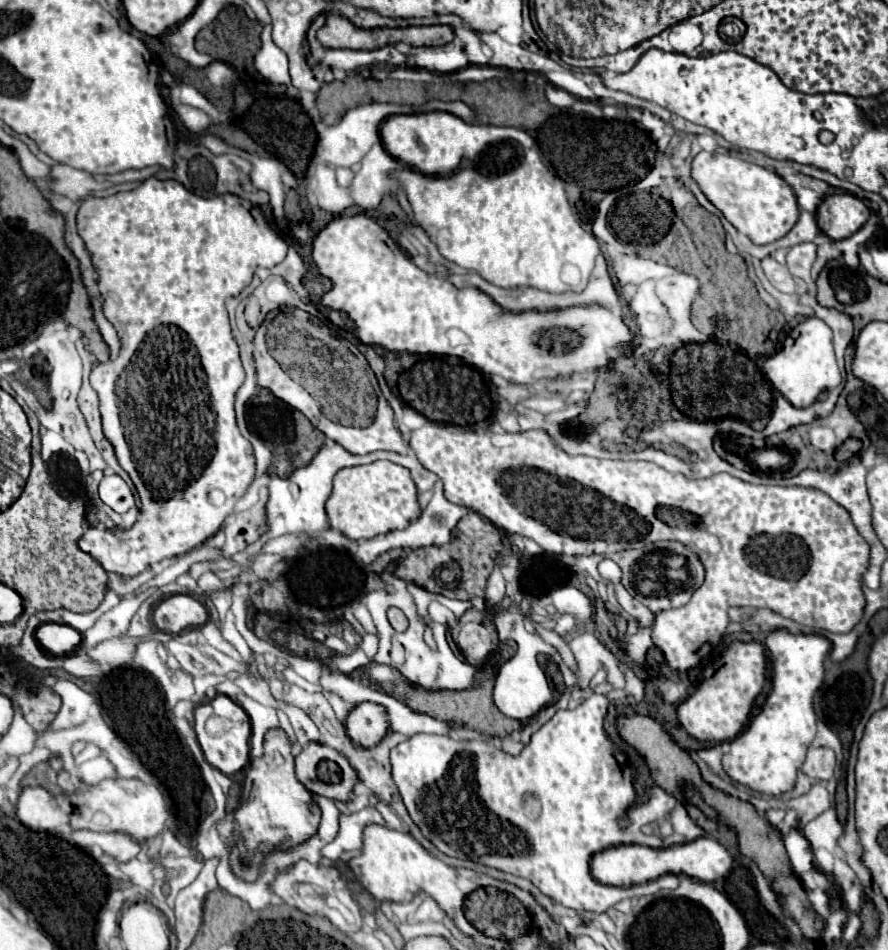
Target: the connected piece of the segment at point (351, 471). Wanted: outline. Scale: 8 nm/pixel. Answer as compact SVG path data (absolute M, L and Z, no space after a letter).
M377 460L367 466L353 466L353 468L343 468L337 472L333 478L333 494L329 496L325 504L331 528L343 532L347 538L361 540L361 538L375 538L379 534L387 534L395 528L407 528L411 522L415 522L421 516L421 506L419 506L419 492L417 486L413 484L413 478L409 476L409 470L393 464L389 460Z

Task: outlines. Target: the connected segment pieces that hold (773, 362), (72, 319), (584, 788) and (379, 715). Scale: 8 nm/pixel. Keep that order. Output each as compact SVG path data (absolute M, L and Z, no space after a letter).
M807 318L805 322L801 322L791 337L786 338L785 348L767 358L762 371L771 380L771 384L797 408L813 404L823 390L835 388L843 380L833 356L831 328L821 318Z
M77 292L77 296L69 296L69 304L63 312L63 320L75 328L79 328L99 362L109 360L109 346L99 334L99 328L93 320L93 310L87 292Z
M593 694L575 710L557 710L557 714L531 736L531 742L519 756L509 756L491 744L475 740L457 742L449 736L411 736L391 750L393 782L397 784L413 822L443 854L473 860L483 866L527 878L545 896L567 908L605 912L623 898L645 896L661 888L671 888L671 874L663 874L657 880L631 888L605 886L589 874L589 860L593 854L625 844L625 840L627 844L649 844L653 848L663 844L655 836L621 828L621 818L639 802L639 798L633 782L625 778L623 766L609 750L615 748L603 728L609 704L607 696Z
M359 704L349 712L345 728L351 740L371 748L389 732L389 720L385 720L385 708L377 708L377 704Z

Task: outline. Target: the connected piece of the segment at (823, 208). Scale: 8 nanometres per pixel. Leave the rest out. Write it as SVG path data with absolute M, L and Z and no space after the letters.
M853 194L825 196L817 208L817 222L821 230L833 240L855 234L871 216L869 206Z

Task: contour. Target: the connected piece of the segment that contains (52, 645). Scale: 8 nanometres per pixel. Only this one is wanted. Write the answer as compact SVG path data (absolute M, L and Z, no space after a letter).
M43 624L37 628L37 640L49 654L65 656L79 646L81 634L65 624Z

